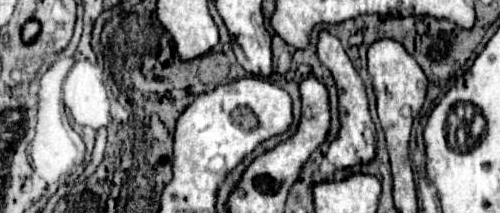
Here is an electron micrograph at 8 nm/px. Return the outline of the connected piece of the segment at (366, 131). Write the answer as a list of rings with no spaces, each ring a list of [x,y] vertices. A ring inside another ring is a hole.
[[[328,31],[320,33],[318,57],[320,57],[322,65],[326,65],[332,71],[332,77],[336,81],[338,99],[340,99],[340,121],[342,121],[342,129],[338,133],[338,139],[330,145],[326,157],[334,165],[334,169],[338,169],[338,171],[368,163],[376,155],[376,127],[374,127],[374,121],[368,111],[368,97],[366,97],[364,81],[360,79],[358,71],[350,63],[346,51],[342,49],[342,43],[334,35],[330,35]]]

